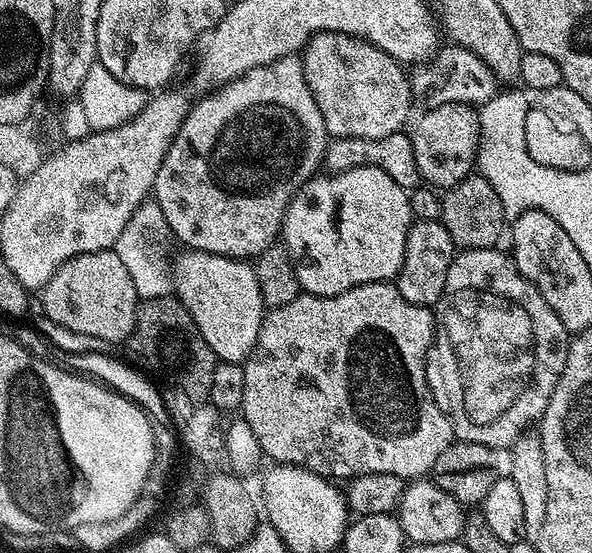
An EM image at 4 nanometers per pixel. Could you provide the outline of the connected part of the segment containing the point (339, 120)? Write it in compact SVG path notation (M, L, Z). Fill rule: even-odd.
M322 31L314 33L303 50L305 82L323 115L325 130L330 138L362 137L379 139L383 135L402 132L406 128L411 105L411 83L406 77L396 57L384 53L377 45L372 45L363 37L351 32Z

